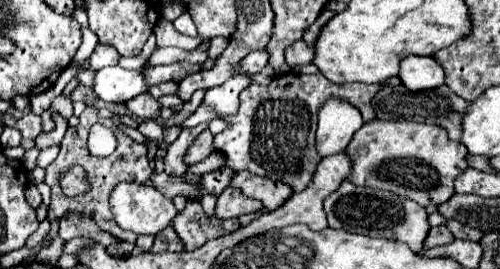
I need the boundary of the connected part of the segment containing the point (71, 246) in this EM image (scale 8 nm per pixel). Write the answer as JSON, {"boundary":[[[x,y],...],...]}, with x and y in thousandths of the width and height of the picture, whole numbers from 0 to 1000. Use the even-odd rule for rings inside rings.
{"boundary":[[[150,881],[150,888],[142,888],[142,896],[134,896],[130,911],[126,911],[126,941],[154,941],[162,918],[170,918],[170,911],[186,911],[190,896],[182,896],[182,888],[162,888],[162,881]]]}

